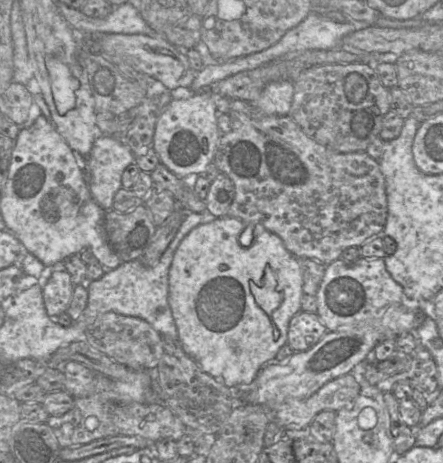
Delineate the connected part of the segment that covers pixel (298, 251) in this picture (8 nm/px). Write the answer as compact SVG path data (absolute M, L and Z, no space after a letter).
M232 99L229 116L233 120L233 129L222 134L214 156L214 163L218 169L226 174L234 183L235 196L227 212L228 217L236 217L246 224L262 224L267 230L278 235L286 249L297 258L309 258L324 265L328 265L340 258L342 252L352 246L362 246L368 240L383 235L387 219L387 195L385 179L380 169L380 164L365 151L354 153L340 153L331 150L309 137L290 115L271 116L258 112L251 103L240 99Z

